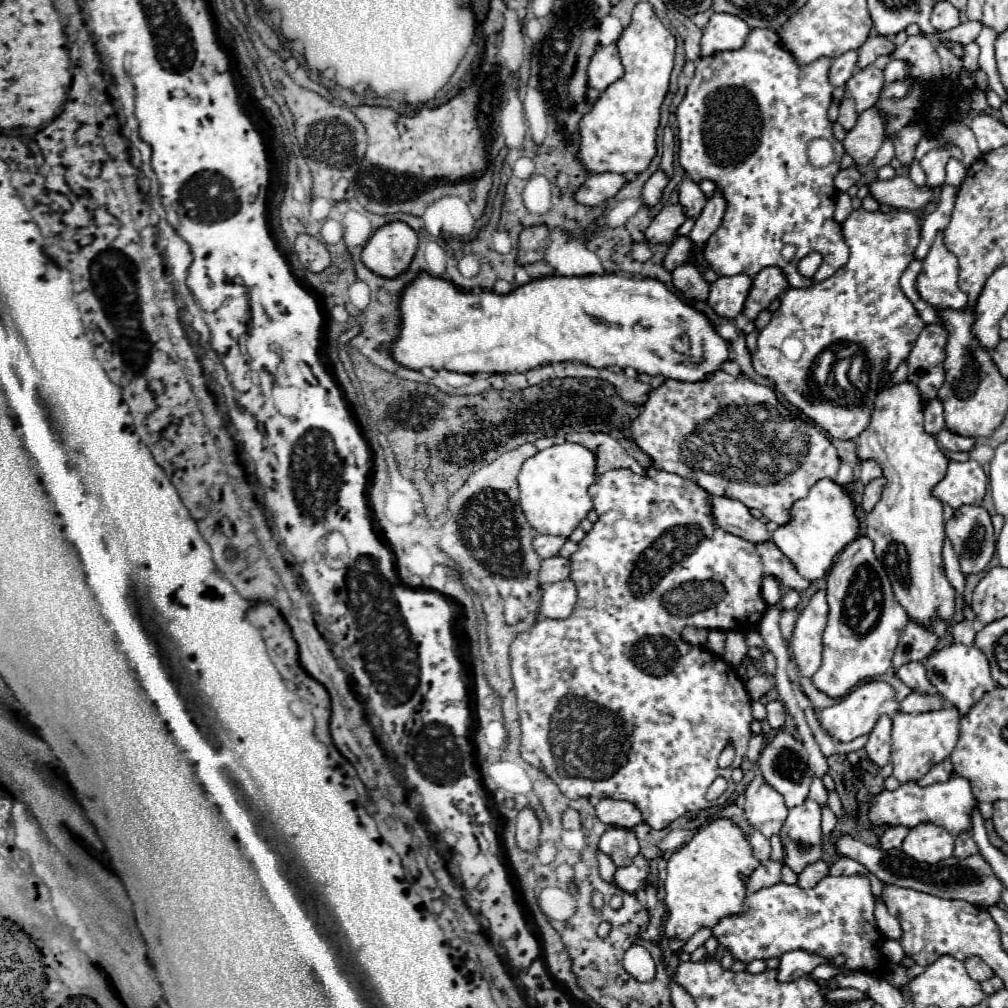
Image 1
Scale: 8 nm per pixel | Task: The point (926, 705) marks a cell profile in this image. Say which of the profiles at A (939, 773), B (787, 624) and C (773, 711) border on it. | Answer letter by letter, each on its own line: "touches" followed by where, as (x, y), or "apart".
A: apart
B: apart
C: apart

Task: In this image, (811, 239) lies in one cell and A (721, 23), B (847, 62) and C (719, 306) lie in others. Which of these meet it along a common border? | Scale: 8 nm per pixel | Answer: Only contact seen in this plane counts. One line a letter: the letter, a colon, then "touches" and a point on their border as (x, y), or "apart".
A: touches (729, 49)
B: touches (828, 76)
C: touches (736, 274)

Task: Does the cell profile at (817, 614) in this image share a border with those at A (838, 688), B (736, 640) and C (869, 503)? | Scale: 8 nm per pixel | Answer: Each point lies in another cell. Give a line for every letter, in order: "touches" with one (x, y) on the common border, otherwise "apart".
A: touches (822, 634)
B: apart
C: apart

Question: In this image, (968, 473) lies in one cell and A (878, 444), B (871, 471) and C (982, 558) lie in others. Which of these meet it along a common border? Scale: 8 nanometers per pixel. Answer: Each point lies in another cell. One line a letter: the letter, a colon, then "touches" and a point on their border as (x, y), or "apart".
A: touches (936, 484)
B: apart
C: touches (968, 504)

